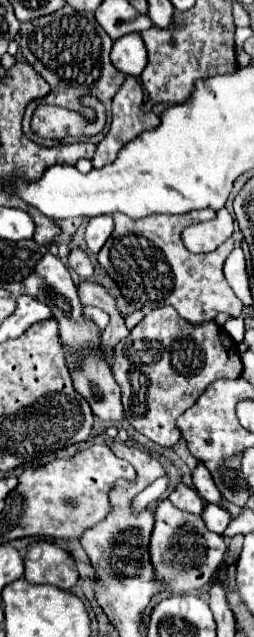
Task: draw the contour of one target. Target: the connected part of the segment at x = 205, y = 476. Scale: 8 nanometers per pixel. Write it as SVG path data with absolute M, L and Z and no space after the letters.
M198 461L196 469L192 471L192 485L194 489L208 501L208 503L216 503L216 505L222 505L220 503L220 491L216 489L208 469L202 465L202 461Z

